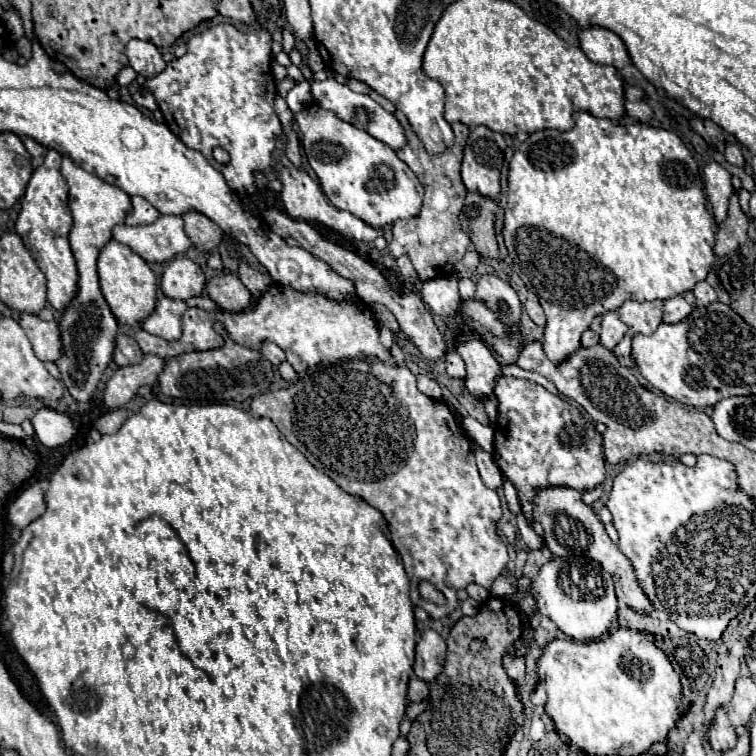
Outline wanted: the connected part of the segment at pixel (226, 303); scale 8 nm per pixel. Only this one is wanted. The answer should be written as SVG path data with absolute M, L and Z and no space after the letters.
M235 274L213 276L207 282L207 294L211 300L215 300L221 306L221 310L227 312L241 312L251 302L249 290Z

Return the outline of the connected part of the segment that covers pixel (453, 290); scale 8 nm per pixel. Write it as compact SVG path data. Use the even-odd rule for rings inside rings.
M451 275L447 278L425 280L421 286L423 302L429 302L431 310L441 316L445 322L454 319L461 306L457 282L458 279Z

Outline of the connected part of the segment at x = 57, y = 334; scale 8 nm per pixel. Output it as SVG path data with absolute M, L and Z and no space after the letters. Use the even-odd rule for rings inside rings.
M23 314L21 328L25 330L35 356L43 362L57 362L63 356L63 342L61 342L61 328L57 322L45 322L39 316Z

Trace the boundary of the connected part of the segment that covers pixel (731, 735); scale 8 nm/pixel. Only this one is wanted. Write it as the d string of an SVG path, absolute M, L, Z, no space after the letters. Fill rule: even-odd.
M723 708L717 710L717 716L713 720L713 728L707 732L707 740L715 752L725 752L737 744L735 728L729 724L727 712Z

